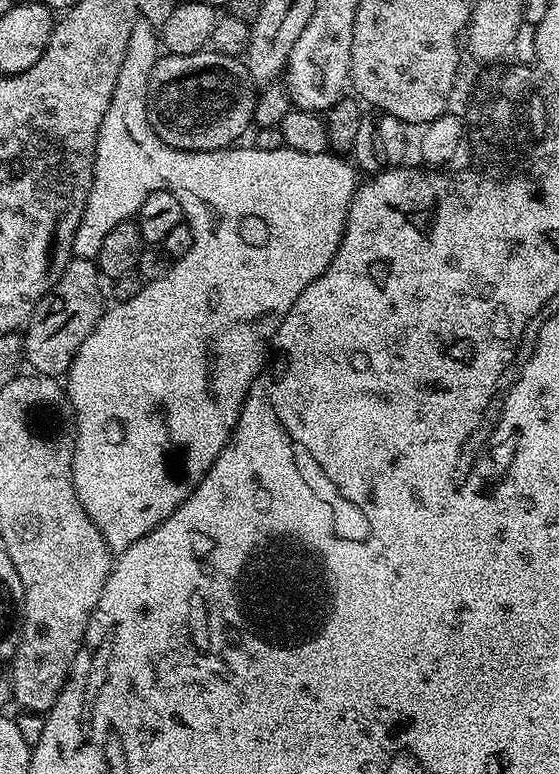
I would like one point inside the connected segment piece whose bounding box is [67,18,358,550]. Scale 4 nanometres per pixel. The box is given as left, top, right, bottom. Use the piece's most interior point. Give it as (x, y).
(157, 389)

